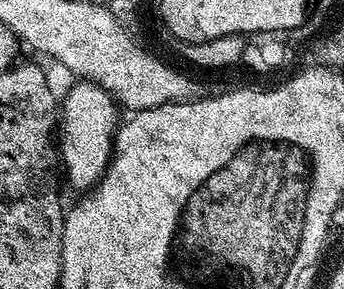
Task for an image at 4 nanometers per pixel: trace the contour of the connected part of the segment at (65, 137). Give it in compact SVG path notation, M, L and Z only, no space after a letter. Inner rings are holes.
M84 80L74 81L73 87L66 92L59 106L59 162L63 174L69 177L69 182L77 192L85 192L101 177L113 152L113 136L117 133L119 117L117 118L118 103L113 95L108 94L102 86Z

